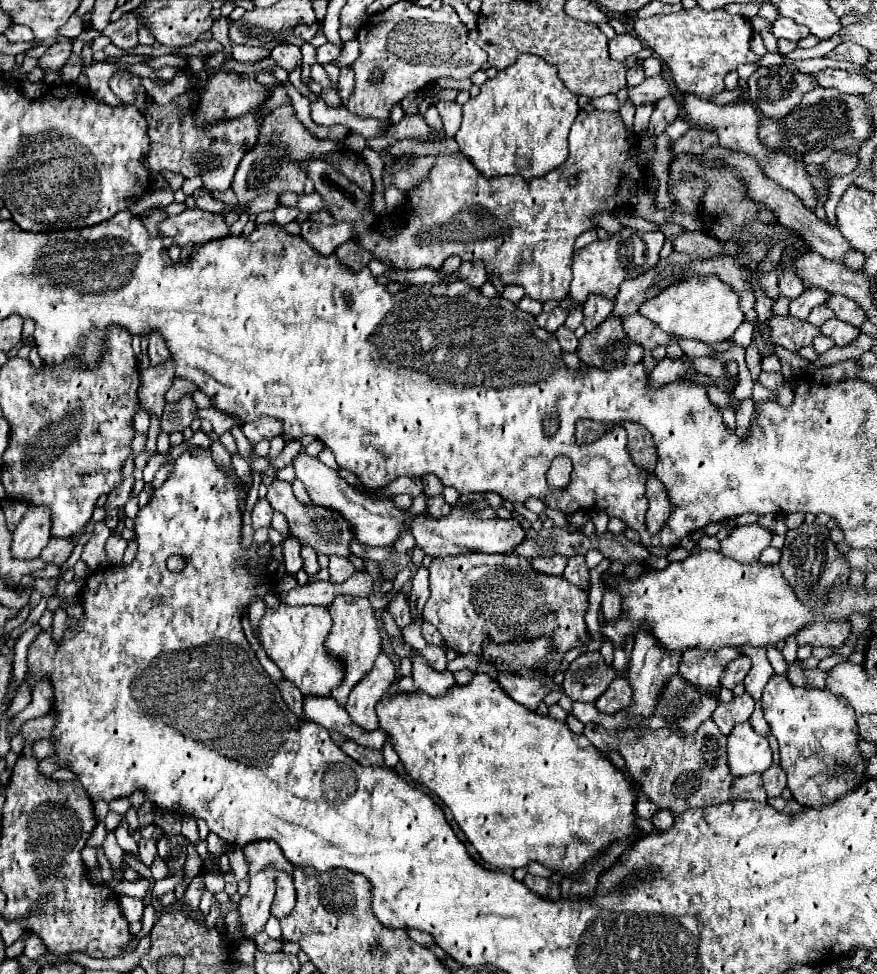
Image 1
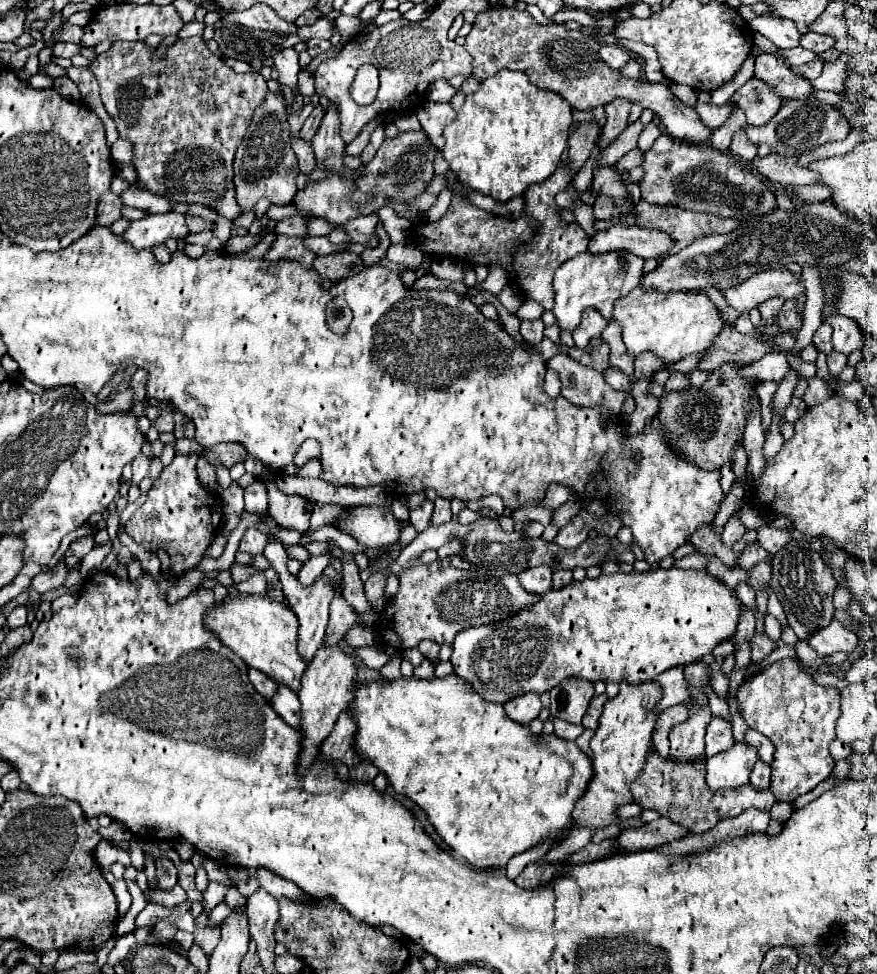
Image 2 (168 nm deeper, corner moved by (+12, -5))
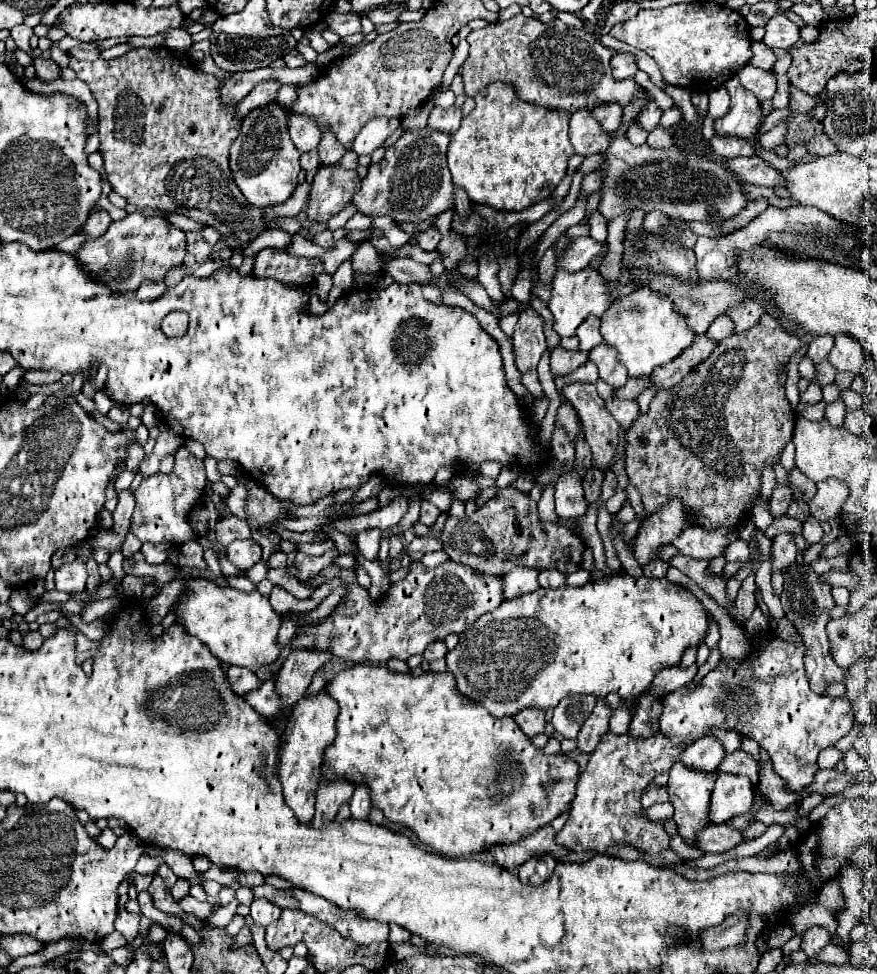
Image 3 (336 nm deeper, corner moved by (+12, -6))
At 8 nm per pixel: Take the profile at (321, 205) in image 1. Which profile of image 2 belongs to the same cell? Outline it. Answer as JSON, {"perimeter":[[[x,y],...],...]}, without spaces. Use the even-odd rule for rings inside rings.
{"perimeter":[[[408,131],[400,133],[394,139],[384,139],[376,157],[368,165],[356,169],[356,173],[360,173],[358,179],[332,175],[328,179],[308,183],[306,189],[296,193],[292,205],[300,215],[322,217],[332,225],[342,225],[344,221],[354,219],[358,215],[376,213],[380,207],[384,207],[386,199],[398,199],[402,203],[410,203],[418,193],[426,189],[426,185],[434,177],[432,169],[434,151],[436,149],[422,131]]]}

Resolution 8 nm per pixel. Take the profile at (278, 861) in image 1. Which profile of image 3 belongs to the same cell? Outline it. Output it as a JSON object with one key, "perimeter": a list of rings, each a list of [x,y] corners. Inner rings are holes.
{"perimeter":[[[300,888],[292,890],[292,894],[298,900],[302,912],[314,914],[318,920],[336,928],[344,938],[350,938],[356,944],[372,944],[372,942],[390,944],[388,924],[382,924],[378,920],[366,920],[358,912],[352,912],[352,910],[346,912],[346,910],[338,908],[336,904],[332,904],[320,896],[312,896],[312,892],[306,892]]]}

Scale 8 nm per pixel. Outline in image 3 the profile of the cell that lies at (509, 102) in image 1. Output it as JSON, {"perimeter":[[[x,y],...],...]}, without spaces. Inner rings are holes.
{"perimeter":[[[490,84],[482,92],[476,94],[476,108],[470,116],[464,116],[460,130],[452,136],[448,146],[448,168],[452,172],[452,180],[458,188],[462,188],[472,202],[488,204],[496,210],[526,210],[532,204],[550,198],[552,190],[568,172],[568,160],[574,154],[574,148],[568,138],[568,112],[548,112],[548,108],[540,108],[534,104],[524,104],[516,100],[514,88],[506,84]]]}

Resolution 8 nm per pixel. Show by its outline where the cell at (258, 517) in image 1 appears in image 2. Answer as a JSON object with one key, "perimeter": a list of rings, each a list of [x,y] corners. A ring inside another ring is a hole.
{"perimeter":[[[256,527],[246,529],[246,533],[244,533],[242,541],[240,541],[240,549],[238,551],[248,551],[252,555],[258,555],[258,553],[264,551],[266,541],[268,541],[268,537],[262,531],[258,531]]]}

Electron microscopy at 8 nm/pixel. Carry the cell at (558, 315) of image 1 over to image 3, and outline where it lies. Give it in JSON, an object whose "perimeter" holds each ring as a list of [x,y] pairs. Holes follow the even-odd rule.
{"perimeter":[[[532,308],[520,312],[520,320],[512,336],[516,366],[520,374],[526,374],[530,368],[536,368],[542,352],[546,350],[546,336],[542,328],[544,328],[542,316],[538,316]]]}

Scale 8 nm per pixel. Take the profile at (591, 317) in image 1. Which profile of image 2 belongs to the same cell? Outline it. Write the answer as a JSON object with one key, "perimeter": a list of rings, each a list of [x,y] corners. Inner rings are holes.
{"perimeter":[[[590,307],[588,311],[584,311],[580,325],[572,331],[572,337],[574,337],[576,347],[586,347],[590,339],[600,337],[600,333],[604,331],[606,323],[608,323],[608,321],[606,321],[596,309]]]}

